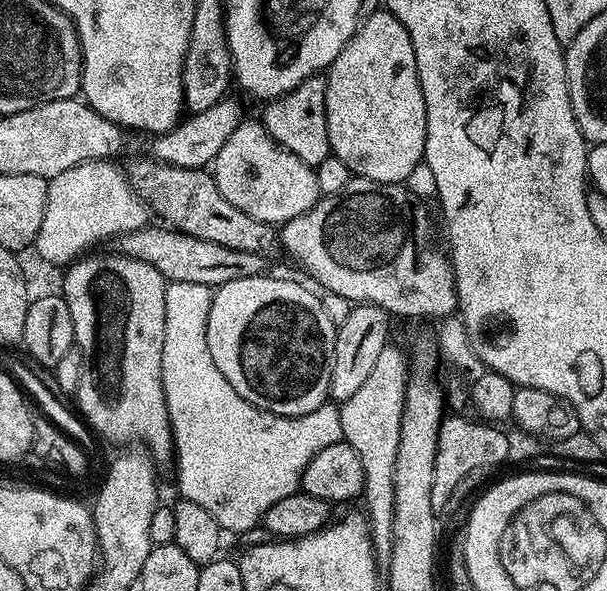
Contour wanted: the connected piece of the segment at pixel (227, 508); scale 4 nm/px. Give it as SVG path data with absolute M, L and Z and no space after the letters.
M188 280L179 282L167 281L166 291L164 292L164 365L162 368L162 383L166 393L166 407L170 417L170 430L174 433L174 458L178 462L178 490L182 498L192 500L192 504L200 504L200 508L205 508L212 512L216 524L221 526L223 531L234 533L234 536L241 536L246 530L251 530L253 526L261 523L263 516L272 508L272 504L284 500L284 496L292 496L299 493L302 484L302 473L308 466L308 460L316 456L316 452L321 452L323 448L328 448L328 444L336 444L343 441L342 425L340 424L340 409L334 404L324 404L304 416L289 418L273 414L267 410L256 408L224 380L224 372L216 368L216 363L212 361L212 352L208 352L208 312L212 312L212 300L214 299L214 290L204 284L188 284Z

